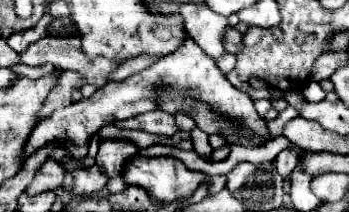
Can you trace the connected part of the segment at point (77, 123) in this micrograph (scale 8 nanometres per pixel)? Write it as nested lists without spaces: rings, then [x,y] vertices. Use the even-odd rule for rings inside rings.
[[[187,38],[183,42],[183,46],[179,48],[179,52],[173,52],[173,54],[157,60],[149,68],[133,74],[131,78],[127,78],[123,82],[107,82],[103,88],[99,88],[87,100],[79,100],[67,108],[55,110],[55,114],[49,120],[43,120],[33,128],[33,136],[31,136],[31,140],[27,140],[27,154],[31,156],[31,152],[37,152],[39,148],[43,148],[43,144],[57,144],[57,146],[69,150],[75,160],[83,160],[87,156],[89,140],[99,128],[103,128],[105,124],[109,124],[113,120],[125,120],[125,118],[133,118],[137,114],[155,110],[157,108],[155,102],[159,98],[157,92],[161,92],[163,88],[179,88],[179,92],[195,92],[197,100],[203,100],[219,116],[223,116],[235,124],[235,128],[239,130],[237,132],[239,138],[245,138],[245,140],[259,138],[261,144],[265,144],[267,140],[273,140],[265,120],[259,118],[259,114],[253,106],[253,100],[245,92],[237,90],[223,76],[223,72],[215,64],[215,60],[211,60],[211,56],[207,56],[199,48],[199,44],[195,44],[195,40]],[[241,128],[249,128],[251,134],[243,134]]]

